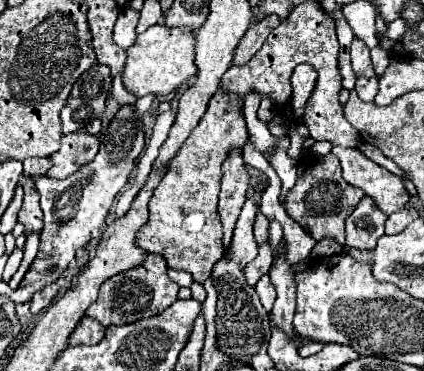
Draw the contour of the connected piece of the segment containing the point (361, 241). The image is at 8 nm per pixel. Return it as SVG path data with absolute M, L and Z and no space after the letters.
M365 195L357 209L347 217L345 231L347 231L347 245L359 249L375 247L377 239L383 235L383 223L387 215L383 215L375 203Z

